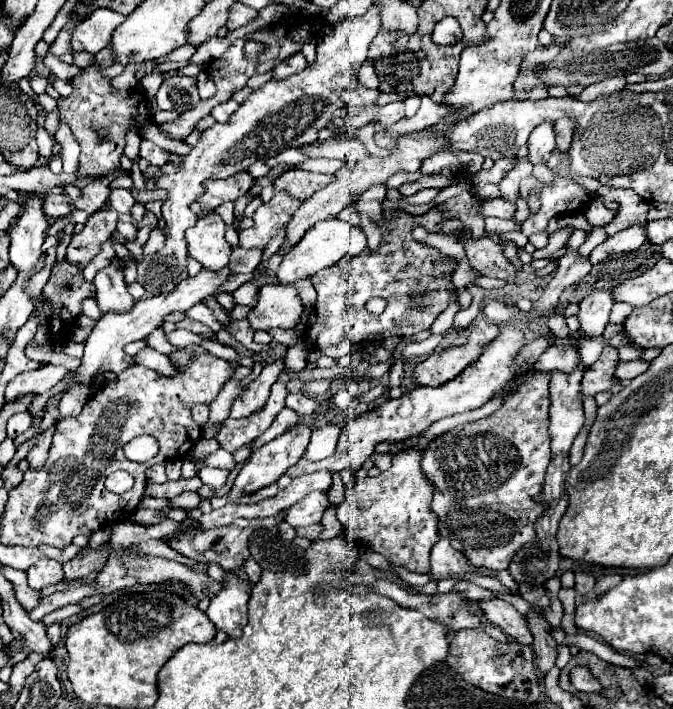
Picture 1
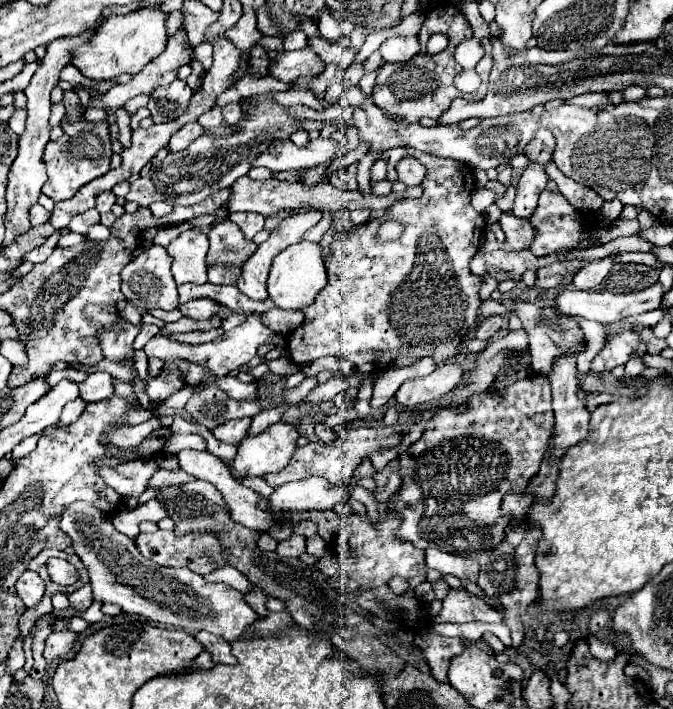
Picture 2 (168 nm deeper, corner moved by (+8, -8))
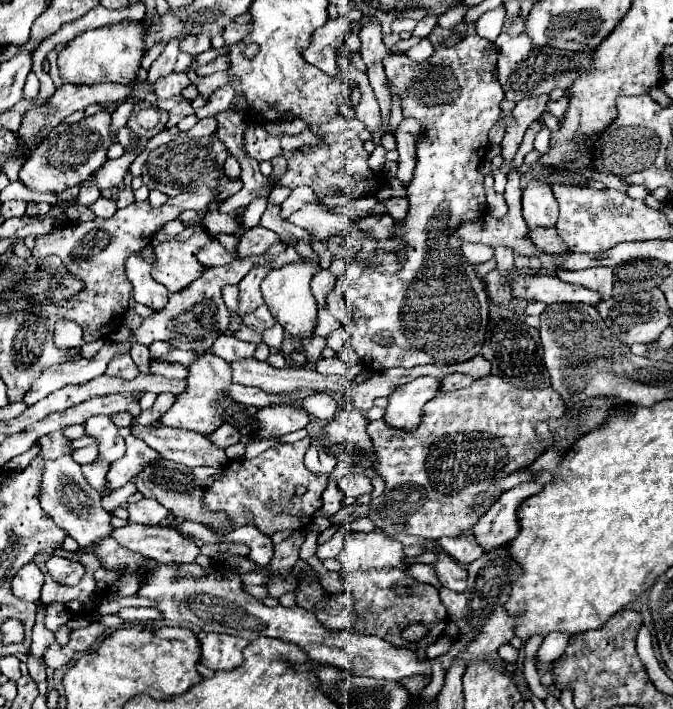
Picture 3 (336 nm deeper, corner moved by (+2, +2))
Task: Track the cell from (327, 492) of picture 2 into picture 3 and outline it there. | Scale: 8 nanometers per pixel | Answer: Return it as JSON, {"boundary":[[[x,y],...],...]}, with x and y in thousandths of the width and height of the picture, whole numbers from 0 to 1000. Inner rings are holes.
{"boundary":[[[516,669],[504,677],[504,688],[513,694],[513,700],[536,700],[536,697],[551,697],[554,685],[551,677],[539,669]]]}

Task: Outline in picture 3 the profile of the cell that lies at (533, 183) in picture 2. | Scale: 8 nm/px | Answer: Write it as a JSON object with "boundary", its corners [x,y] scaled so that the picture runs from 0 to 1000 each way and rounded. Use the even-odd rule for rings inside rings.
{"boundary":[[[789,254],[786,262],[777,268],[777,307],[792,322],[816,322],[828,316],[831,291],[816,262]]]}

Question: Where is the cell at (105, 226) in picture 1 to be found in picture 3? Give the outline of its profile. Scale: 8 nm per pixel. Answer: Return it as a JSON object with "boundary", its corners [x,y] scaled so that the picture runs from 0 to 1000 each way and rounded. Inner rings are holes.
{"boundary":[[[126,254],[123,260],[120,260],[120,271],[117,271],[117,276],[114,276],[114,282],[117,282],[117,288],[120,291],[135,291],[147,276],[150,276],[150,268],[144,268],[144,262],[138,262],[138,260],[132,260],[135,254]]]}

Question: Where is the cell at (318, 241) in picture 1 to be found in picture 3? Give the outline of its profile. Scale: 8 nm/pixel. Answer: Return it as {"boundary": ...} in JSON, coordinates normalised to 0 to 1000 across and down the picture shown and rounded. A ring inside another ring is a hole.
{"boundary":[[[447,364],[447,370],[438,370],[438,372],[412,378],[412,381],[400,381],[394,395],[388,398],[388,415],[391,415],[391,423],[400,440],[406,443],[412,457],[418,457],[423,468],[429,468],[438,477],[465,474],[465,465],[471,460],[471,432],[468,432],[468,420],[459,406],[459,398],[468,389],[471,378],[474,375],[468,370]]]}

